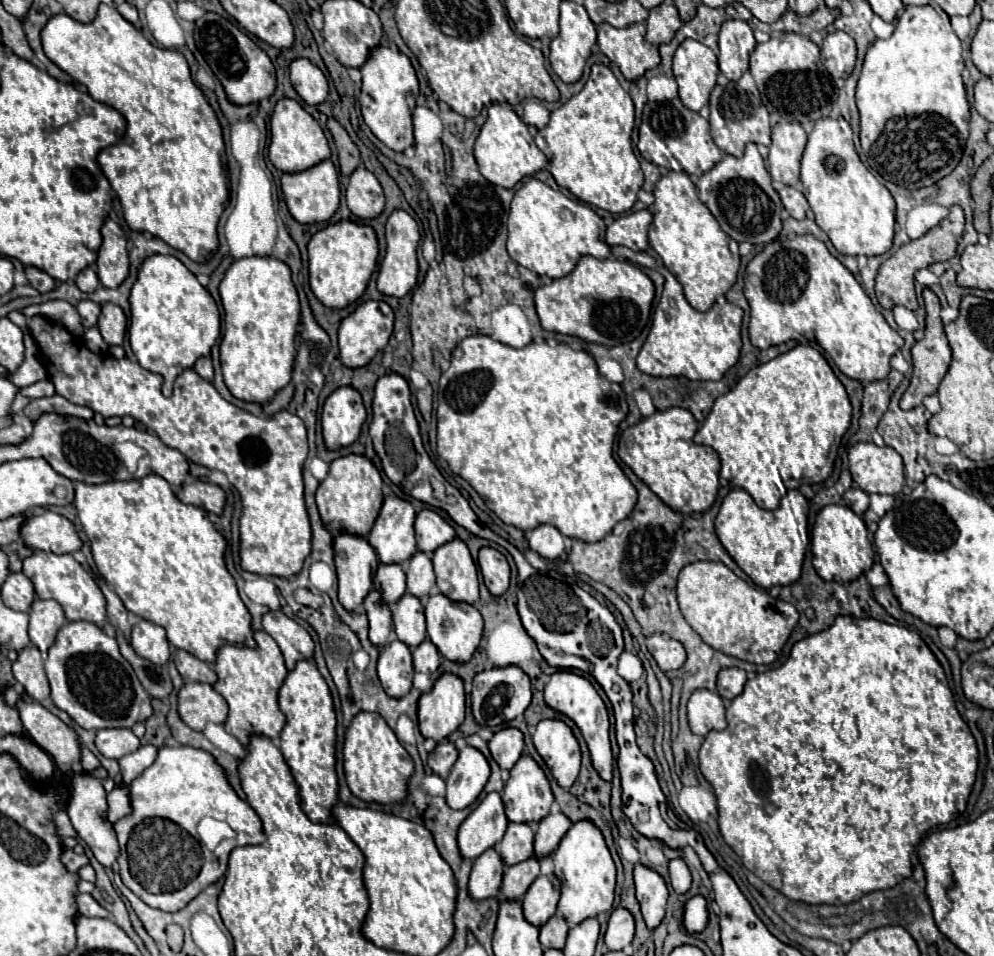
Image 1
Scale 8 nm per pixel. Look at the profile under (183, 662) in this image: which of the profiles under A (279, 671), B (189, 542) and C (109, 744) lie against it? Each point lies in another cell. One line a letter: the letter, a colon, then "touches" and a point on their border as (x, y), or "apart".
A: touches (215, 674)
B: touches (192, 654)
C: apart

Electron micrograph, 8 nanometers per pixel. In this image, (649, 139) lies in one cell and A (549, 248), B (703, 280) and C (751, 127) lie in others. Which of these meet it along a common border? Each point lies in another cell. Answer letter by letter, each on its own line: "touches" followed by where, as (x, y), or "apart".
A: apart
B: touches (682, 170)
C: touches (717, 146)

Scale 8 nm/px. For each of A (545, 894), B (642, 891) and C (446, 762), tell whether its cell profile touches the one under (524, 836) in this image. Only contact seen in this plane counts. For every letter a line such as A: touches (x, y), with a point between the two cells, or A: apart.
A: apart
B: apart
C: apart

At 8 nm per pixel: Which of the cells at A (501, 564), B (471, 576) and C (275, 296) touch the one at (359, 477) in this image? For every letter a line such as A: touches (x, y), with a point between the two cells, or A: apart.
A: apart
B: apart
C: apart

